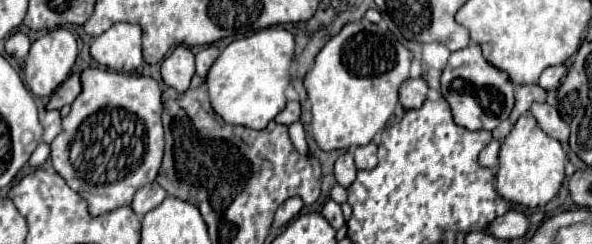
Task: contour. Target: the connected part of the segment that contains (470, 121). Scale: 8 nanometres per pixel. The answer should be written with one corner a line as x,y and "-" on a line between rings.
475,43
451,53
449,63
441,75
441,91
451,105
455,123
471,131
495,129
503,119
509,117
515,101
513,99
515,87
509,83
507,73
489,65
481,53
481,47

